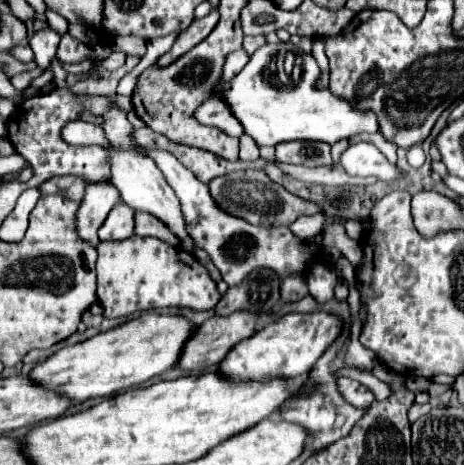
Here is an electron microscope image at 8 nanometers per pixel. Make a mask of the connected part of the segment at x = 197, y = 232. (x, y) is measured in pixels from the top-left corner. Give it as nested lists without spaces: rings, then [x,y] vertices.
[[[144,148],[144,154],[156,162],[156,166],[162,170],[166,182],[174,190],[176,198],[180,200],[180,210],[186,220],[188,236],[194,240],[194,244],[198,248],[208,252],[212,264],[220,270],[222,280],[228,286],[236,286],[238,282],[242,282],[242,278],[246,274],[250,274],[250,270],[254,270],[256,266],[272,268],[280,276],[288,276],[292,272],[306,272],[306,268],[310,268],[312,256],[308,256],[300,250],[302,242],[300,242],[300,238],[296,238],[290,232],[288,226],[264,228],[264,226],[252,226],[242,218],[234,218],[234,216],[218,210],[218,206],[214,206],[208,186],[198,182],[198,178],[194,178],[194,174],[190,174],[190,170],[186,170],[172,152]]]

